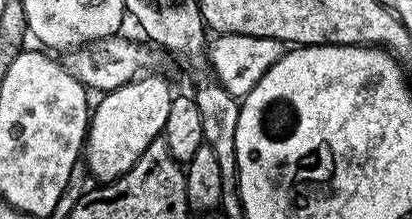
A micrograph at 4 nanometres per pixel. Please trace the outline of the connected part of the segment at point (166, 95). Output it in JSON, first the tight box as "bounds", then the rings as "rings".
{"bounds":[83,74,175,184],"rings":[[[142,74],[119,89],[104,92],[98,103],[96,100],[89,117],[89,132],[85,135],[83,162],[98,184],[123,177],[143,157],[143,149],[164,132],[175,91],[163,76],[153,74]]]}

